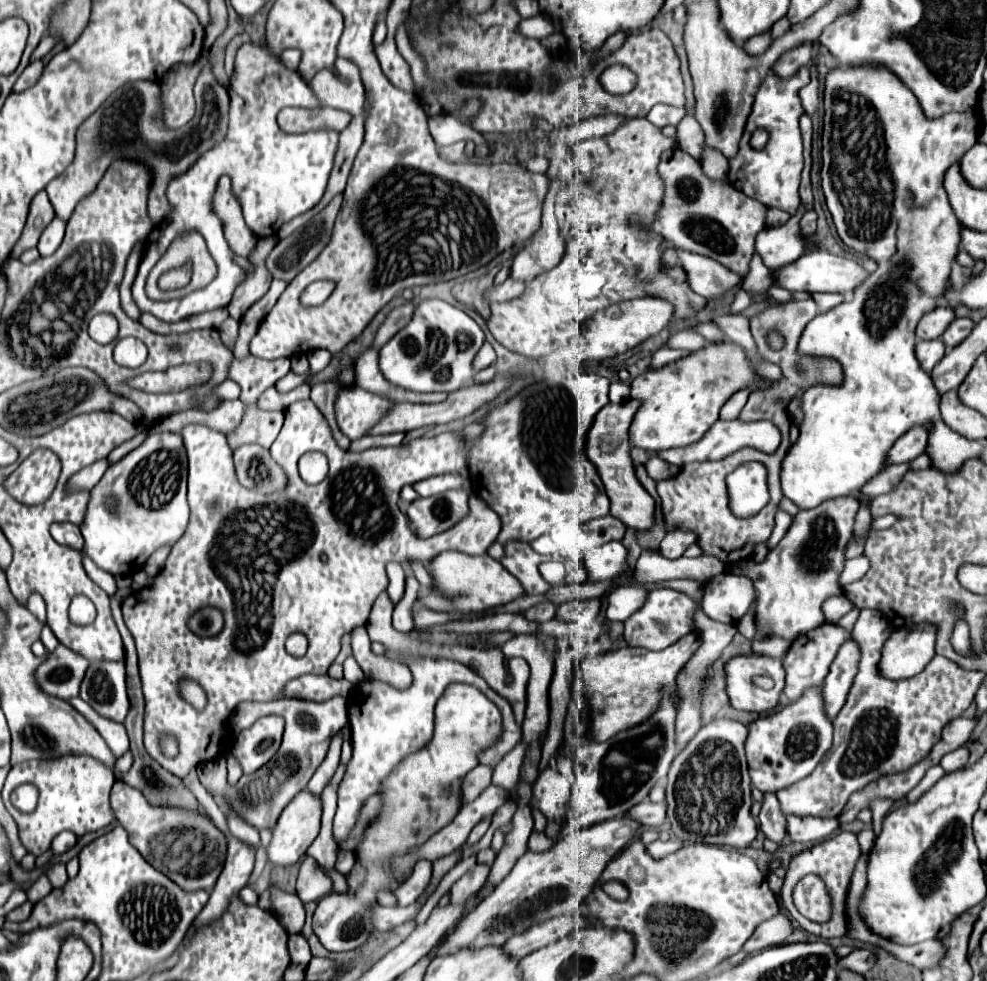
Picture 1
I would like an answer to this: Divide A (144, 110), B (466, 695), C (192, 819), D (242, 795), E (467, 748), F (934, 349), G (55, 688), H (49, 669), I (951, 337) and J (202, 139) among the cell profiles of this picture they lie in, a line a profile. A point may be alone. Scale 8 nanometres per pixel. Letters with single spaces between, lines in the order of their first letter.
A J
B E
C
D
F
G H
I

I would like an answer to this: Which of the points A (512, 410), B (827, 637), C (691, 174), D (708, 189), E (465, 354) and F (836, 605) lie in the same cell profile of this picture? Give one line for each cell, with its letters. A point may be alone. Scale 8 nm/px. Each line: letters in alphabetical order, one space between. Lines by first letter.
A
B
C D
E
F

